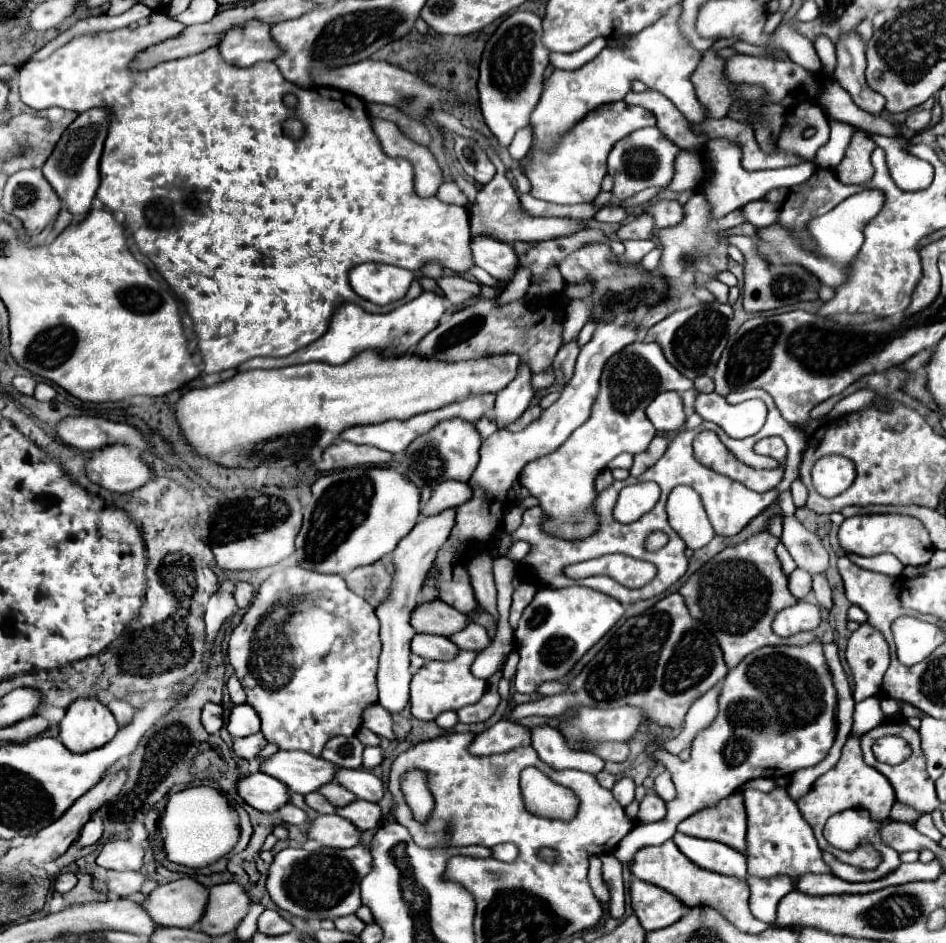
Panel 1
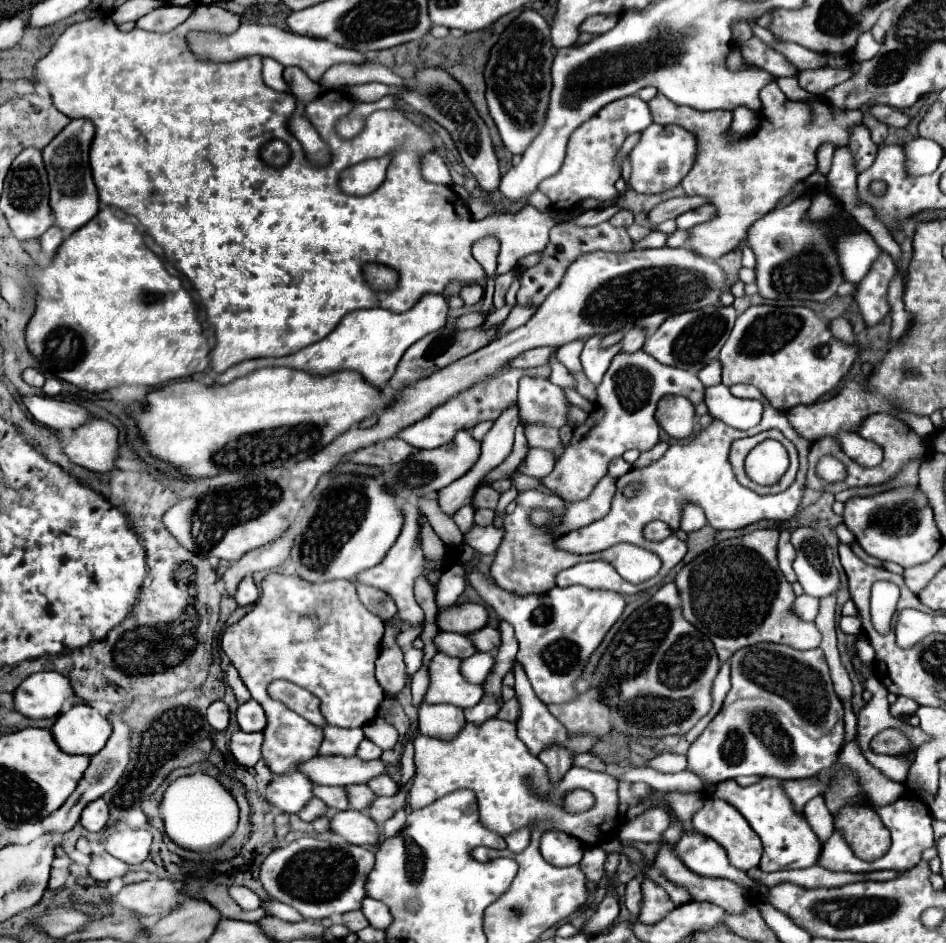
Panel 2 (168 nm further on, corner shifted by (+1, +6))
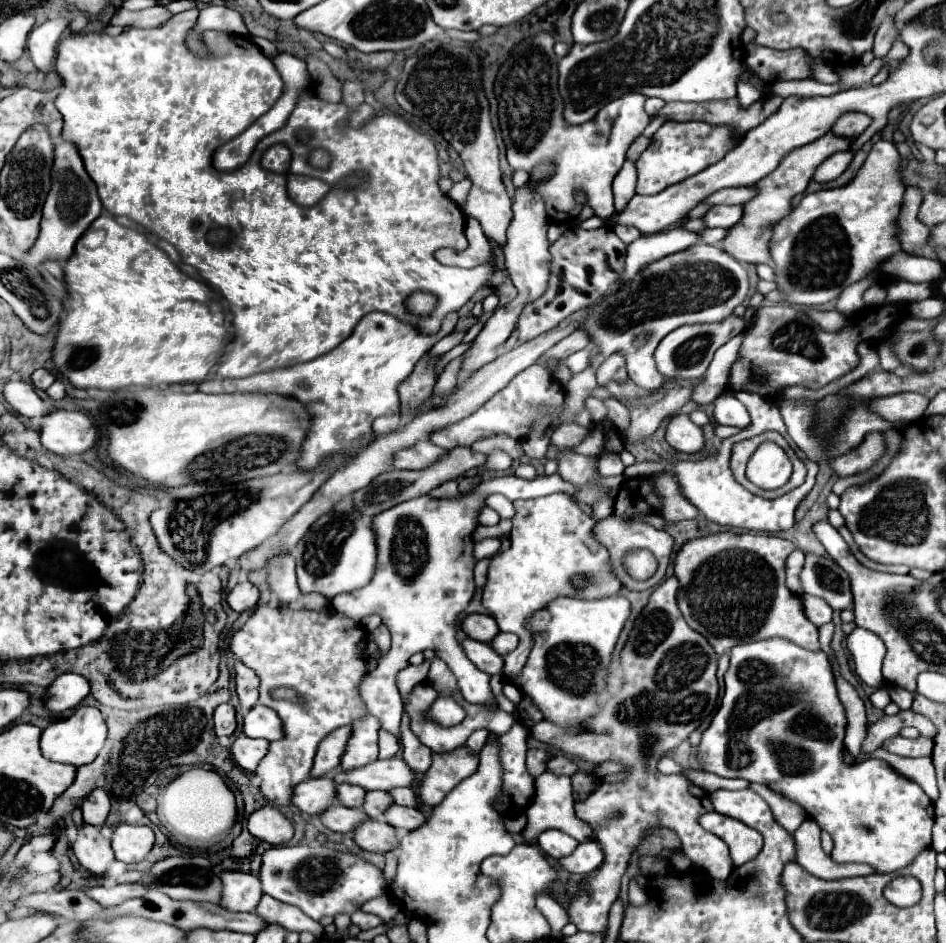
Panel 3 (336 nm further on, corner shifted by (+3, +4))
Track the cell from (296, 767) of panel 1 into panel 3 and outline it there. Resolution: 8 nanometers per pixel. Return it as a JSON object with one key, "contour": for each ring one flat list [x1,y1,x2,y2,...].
{"contour":[[388,758,370,762,354,770,338,768,332,774,332,778,338,784,356,784,370,792,370,790,390,790,396,786,410,786,414,780,414,772,408,768,404,760]]}

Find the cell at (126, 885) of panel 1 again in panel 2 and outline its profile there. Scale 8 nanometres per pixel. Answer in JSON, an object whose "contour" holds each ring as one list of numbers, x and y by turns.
{"contour":[[104,852,100,856,92,856,92,860,88,864,90,876,94,880,98,880,98,882,108,882,108,880,112,880,116,876,124,876,126,870,128,870,128,864,120,862,118,858,110,856,108,852]]}

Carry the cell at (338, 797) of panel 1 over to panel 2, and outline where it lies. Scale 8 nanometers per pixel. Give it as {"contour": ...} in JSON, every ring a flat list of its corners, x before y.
{"contour":[[354,784,354,786,348,786,348,800,350,800,350,808,354,810,368,810,372,806,372,802,376,800,376,794,368,788,368,786,360,786,360,784]]}

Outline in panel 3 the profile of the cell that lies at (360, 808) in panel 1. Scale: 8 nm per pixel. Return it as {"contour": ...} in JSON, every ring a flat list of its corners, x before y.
{"contour":[[390,804,390,810,386,810,384,820,390,826,398,828,398,830,414,830,414,828,418,828,426,820,426,816,418,808]]}

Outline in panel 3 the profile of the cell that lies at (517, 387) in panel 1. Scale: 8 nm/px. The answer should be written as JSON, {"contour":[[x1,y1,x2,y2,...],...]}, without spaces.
{"contour":[[496,450,494,454,488,454,488,456,486,456,486,464,484,464,482,468,496,472,496,470,508,470,510,464,512,464,512,458,510,458,506,452]]}

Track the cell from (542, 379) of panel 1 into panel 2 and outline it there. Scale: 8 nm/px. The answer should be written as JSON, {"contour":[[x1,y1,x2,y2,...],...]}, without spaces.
{"contour":[[522,380,518,390,518,410,524,428,530,424,546,424,560,430,568,424,570,406,564,390,550,380]]}

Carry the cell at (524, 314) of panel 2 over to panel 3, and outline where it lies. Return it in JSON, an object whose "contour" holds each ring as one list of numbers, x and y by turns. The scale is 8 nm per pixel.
{"contour":[[464,356,454,358,454,360,444,368,444,372,438,376,438,382,436,382,436,390,434,390,434,392,442,394,442,392,448,392,448,390,452,390,452,388,456,386,456,382,458,382,458,370,460,370,460,366,462,366,462,358,464,358]]}

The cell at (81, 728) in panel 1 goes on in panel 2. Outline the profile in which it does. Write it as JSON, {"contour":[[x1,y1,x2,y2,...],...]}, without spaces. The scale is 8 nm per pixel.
{"contour":[[76,704,68,712,62,712,56,718,56,724,52,726,54,742,58,744,58,748,62,752,68,752,68,754,84,754,84,756,98,754,106,746,106,742,110,738,110,732,112,732,112,726,108,724,108,720,96,708,92,708,88,704]]}

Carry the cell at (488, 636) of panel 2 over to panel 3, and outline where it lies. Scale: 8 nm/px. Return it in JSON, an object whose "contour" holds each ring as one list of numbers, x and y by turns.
{"contour":[[500,632,500,634,490,642,490,646,492,646,500,656,504,656,506,652,510,652,516,644,518,644,518,638,516,638,514,634,504,634,504,632]]}

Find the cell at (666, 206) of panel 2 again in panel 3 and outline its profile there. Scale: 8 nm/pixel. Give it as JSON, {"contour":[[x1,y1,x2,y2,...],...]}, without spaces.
{"contour":[[726,188,726,190,718,190,716,194,712,194,710,198,704,198,702,204,714,206,714,204,744,204,754,196,754,192,748,188]]}

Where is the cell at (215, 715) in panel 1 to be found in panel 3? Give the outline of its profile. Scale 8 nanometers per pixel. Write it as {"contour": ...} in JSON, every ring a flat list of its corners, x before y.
{"contour":[[220,704,214,710,214,730,216,736,230,736,236,730,236,716,230,704]]}

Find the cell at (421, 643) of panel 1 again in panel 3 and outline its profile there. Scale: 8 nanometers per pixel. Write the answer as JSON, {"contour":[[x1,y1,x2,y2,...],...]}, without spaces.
{"contour":[[466,638,464,642,460,642,460,646,462,646,464,654,466,654,482,672,486,672,486,674,490,674,490,676,502,674,504,660,502,660,502,656,498,656,488,644]]}

